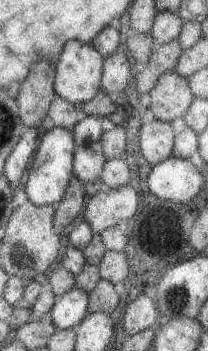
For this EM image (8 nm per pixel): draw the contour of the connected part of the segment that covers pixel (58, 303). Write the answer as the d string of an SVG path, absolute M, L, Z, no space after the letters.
M76 287L70 288L64 295L55 297L47 313L56 330L65 330L75 326L87 314L87 293Z

